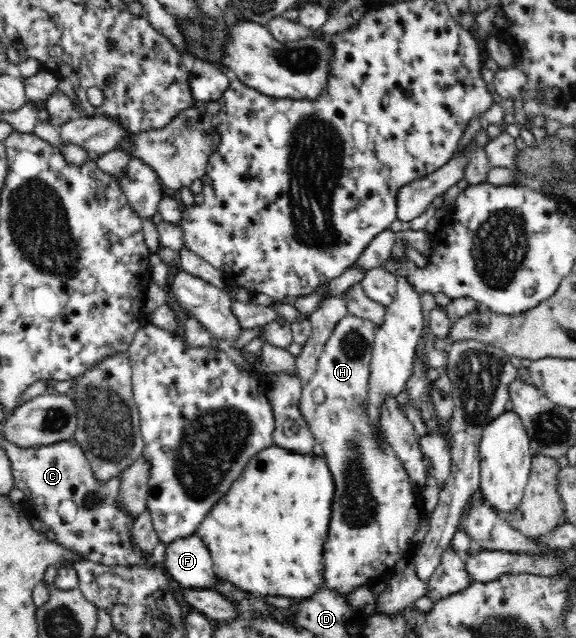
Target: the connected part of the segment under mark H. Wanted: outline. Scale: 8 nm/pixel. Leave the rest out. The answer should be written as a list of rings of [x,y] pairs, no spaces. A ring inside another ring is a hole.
[[[348,313],[346,317],[342,317],[342,319],[336,323],[334,329],[332,329],[332,334],[328,341],[326,341],[324,349],[322,349],[315,374],[304,384],[301,391],[298,409],[300,409],[304,420],[307,421],[307,425],[315,440],[322,444],[324,450],[323,456],[332,471],[335,482],[336,499],[334,499],[334,505],[336,505],[336,509],[332,509],[332,535],[328,537],[328,561],[326,561],[327,583],[325,587],[328,589],[350,590],[354,589],[356,585],[363,585],[365,583],[371,584],[377,579],[386,577],[386,575],[392,571],[395,563],[402,558],[402,553],[406,553],[408,550],[411,538],[414,536],[420,519],[422,519],[420,495],[412,488],[409,476],[406,474],[404,467],[402,467],[397,457],[391,453],[389,447],[386,445],[385,448],[381,448],[381,445],[377,445],[377,441],[373,440],[373,433],[370,433],[365,406],[367,405],[368,396],[369,365],[371,364],[371,353],[374,347],[377,329],[378,325],[370,321],[370,319],[364,319],[352,313]]]

